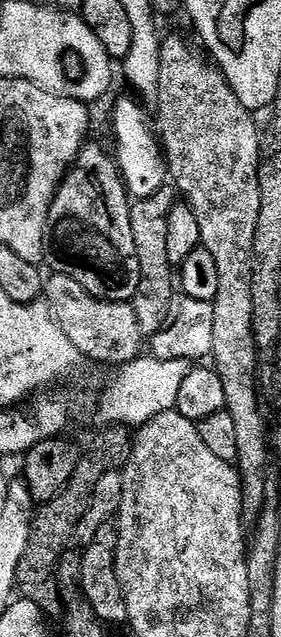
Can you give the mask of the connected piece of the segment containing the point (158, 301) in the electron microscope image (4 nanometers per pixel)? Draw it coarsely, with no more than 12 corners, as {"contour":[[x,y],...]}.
{"contour":[[165,185],[132,203],[140,266],[131,301],[141,336],[164,330],[174,311],[174,268],[166,253]]}

